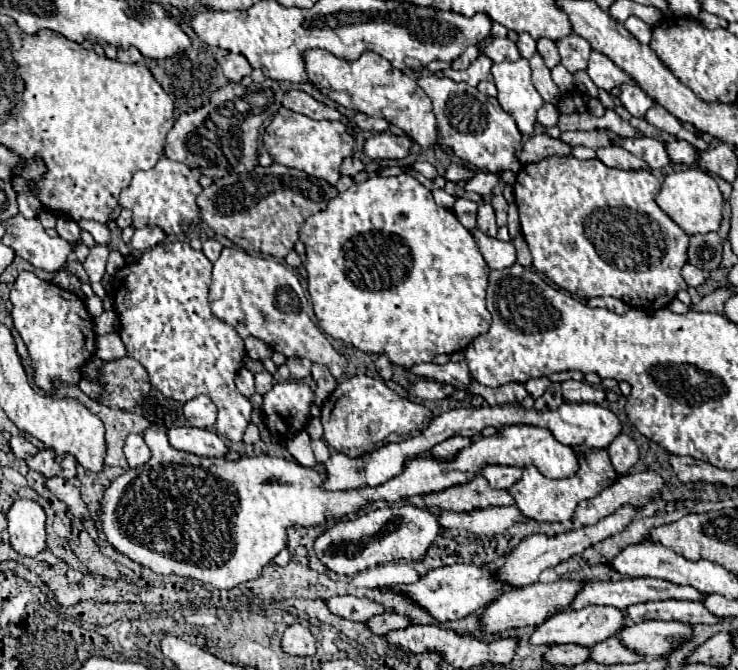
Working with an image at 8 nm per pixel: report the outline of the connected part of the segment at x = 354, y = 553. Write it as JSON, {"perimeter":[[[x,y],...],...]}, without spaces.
{"perimeter":[[[389,506],[389,508],[381,508],[381,510],[361,514],[353,520],[339,520],[333,528],[325,530],[315,540],[315,554],[319,556],[319,560],[329,570],[343,574],[343,576],[353,576],[365,568],[373,568],[373,566],[379,566],[379,564],[385,564],[391,560],[407,560],[407,562],[421,560],[425,556],[427,548],[433,544],[439,530],[441,530],[441,526],[437,524],[437,516],[429,514],[427,510],[413,508],[413,506]]]}

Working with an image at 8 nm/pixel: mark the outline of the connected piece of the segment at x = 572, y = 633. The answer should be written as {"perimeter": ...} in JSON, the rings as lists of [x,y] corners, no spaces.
{"perimeter":[[[587,606],[581,610],[563,610],[547,618],[531,636],[533,644],[581,644],[581,646],[595,646],[595,642],[603,642],[611,636],[617,636],[623,626],[627,626],[627,614],[615,606]]]}

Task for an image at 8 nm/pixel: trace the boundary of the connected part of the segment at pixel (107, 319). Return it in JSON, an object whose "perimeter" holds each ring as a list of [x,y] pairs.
{"perimeter":[[[105,310],[101,316],[97,316],[93,320],[93,324],[95,324],[95,334],[105,336],[105,334],[115,332],[119,328],[119,318],[117,318],[117,314],[113,310]]]}

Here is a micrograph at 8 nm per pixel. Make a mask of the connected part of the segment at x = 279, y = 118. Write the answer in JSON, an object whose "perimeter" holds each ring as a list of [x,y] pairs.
{"perimeter":[[[281,108],[271,124],[265,128],[263,142],[267,146],[267,152],[273,156],[277,164],[297,168],[307,172],[313,178],[323,178],[331,186],[335,186],[341,178],[341,164],[345,158],[353,156],[355,152],[355,140],[347,132],[347,126],[343,122],[333,120],[311,120],[303,114],[295,114],[287,108]]]}

